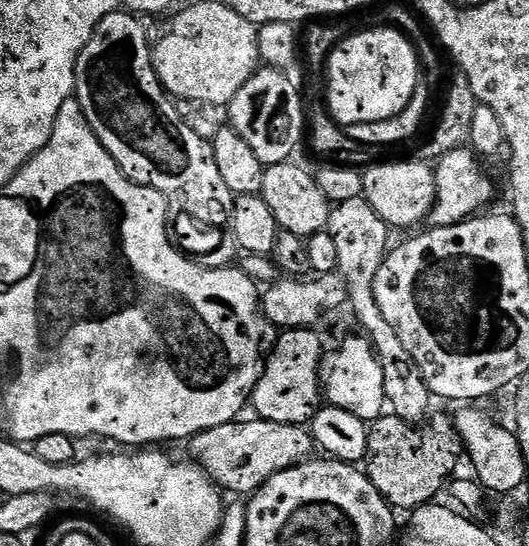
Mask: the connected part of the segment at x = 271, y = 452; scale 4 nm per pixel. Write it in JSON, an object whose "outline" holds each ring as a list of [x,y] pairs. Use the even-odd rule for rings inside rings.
{"outline":[[[251,419],[235,420],[206,429],[188,442],[189,455],[208,472],[219,489],[227,493],[234,492],[236,496],[253,495],[276,472],[307,461],[316,448],[313,435],[307,427]]]}

